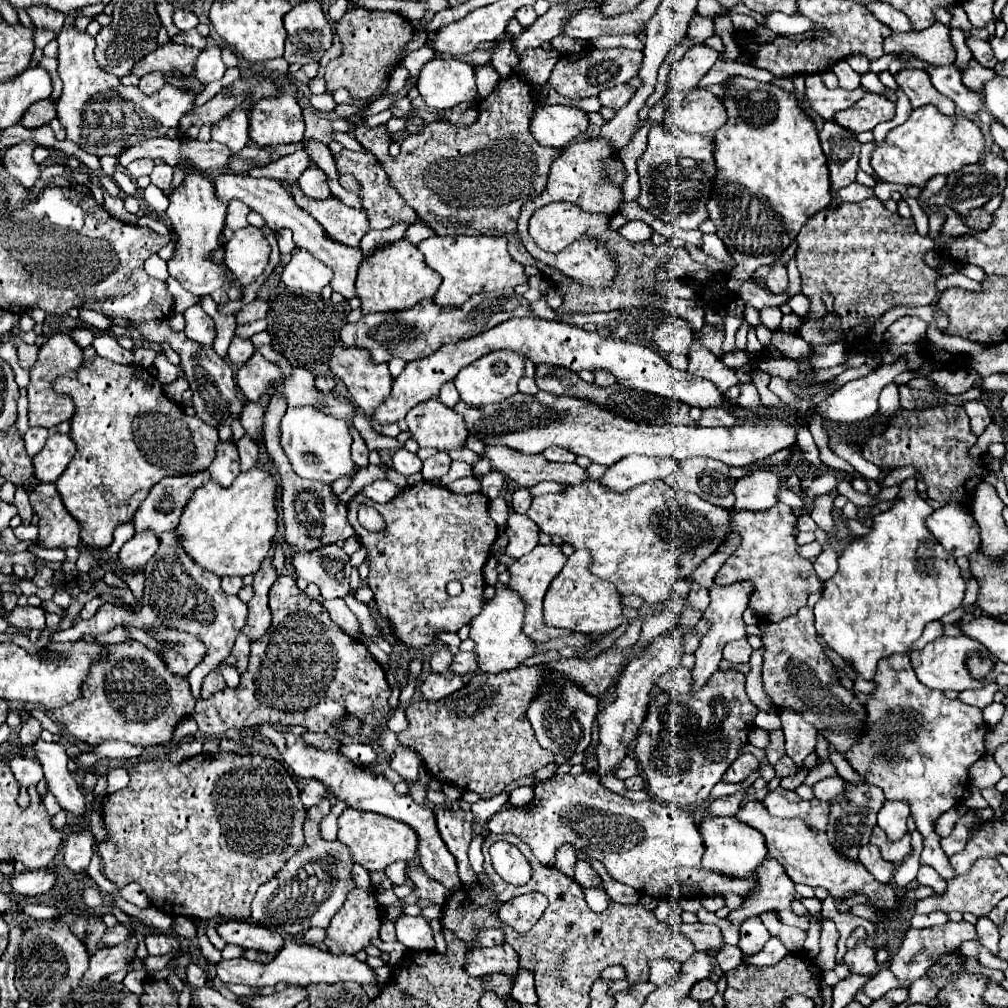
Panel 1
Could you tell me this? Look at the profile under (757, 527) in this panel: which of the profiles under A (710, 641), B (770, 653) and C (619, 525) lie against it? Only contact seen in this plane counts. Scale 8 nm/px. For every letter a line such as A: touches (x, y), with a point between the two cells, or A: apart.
A: touches (740, 581)
B: touches (784, 617)
C: touches (725, 530)

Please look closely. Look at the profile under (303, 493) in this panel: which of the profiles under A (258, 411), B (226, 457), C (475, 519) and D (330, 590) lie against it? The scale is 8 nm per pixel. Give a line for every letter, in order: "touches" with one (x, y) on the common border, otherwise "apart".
A: touches (263, 420)
B: apart
C: touches (348, 521)
D: touches (314, 549)

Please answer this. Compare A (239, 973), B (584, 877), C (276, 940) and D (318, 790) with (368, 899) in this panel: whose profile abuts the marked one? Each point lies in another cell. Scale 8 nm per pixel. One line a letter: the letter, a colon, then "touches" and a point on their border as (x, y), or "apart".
A: touches (340, 953)
B: apart
C: apart
D: apart

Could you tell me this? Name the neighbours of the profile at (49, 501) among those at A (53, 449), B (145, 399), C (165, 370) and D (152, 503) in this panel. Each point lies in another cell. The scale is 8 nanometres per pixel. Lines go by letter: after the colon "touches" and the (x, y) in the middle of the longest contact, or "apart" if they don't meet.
A: touches (47, 482)
B: touches (70, 513)
C: apart
D: apart

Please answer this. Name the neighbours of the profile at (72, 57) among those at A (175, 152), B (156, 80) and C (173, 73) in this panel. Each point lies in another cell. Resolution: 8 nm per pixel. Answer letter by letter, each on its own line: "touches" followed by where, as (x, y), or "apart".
A: touches (141, 141)
B: touches (148, 94)
C: touches (180, 89)

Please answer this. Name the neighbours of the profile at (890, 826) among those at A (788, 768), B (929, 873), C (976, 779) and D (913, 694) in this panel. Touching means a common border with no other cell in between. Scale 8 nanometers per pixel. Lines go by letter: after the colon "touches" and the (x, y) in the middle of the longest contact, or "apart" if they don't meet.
A: apart
B: apart
C: apart
D: touches (902, 800)

